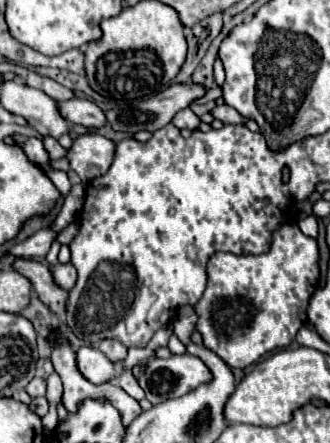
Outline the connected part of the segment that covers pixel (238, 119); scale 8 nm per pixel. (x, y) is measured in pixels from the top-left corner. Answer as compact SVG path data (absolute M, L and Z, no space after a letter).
M220 104L220 106L214 106L210 110L210 114L216 118L216 120L222 120L224 124L244 124L244 118L228 104Z

